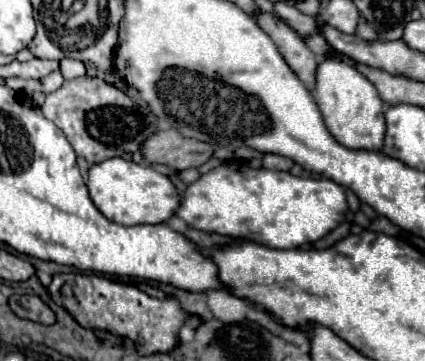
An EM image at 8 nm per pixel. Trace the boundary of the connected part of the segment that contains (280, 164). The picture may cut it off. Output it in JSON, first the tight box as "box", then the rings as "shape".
{"box":[262,154,294,171],"shape":[[[264,154],[262,164],[264,164],[264,168],[268,168],[268,170],[289,171],[294,162],[290,160],[290,158],[284,158],[284,156]]]}

